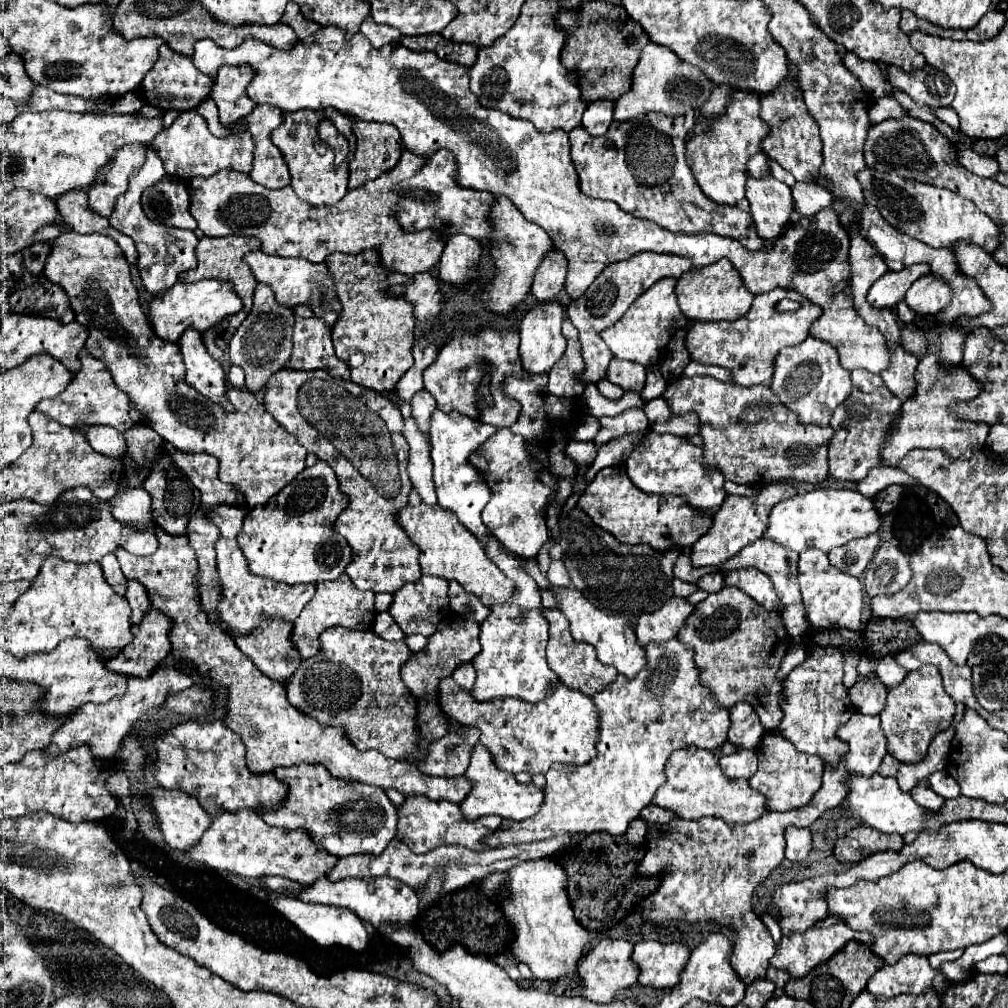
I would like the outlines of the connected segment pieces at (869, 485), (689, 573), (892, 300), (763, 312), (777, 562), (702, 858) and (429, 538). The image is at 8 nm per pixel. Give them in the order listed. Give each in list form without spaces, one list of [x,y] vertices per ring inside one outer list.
[[[877,466],[877,468],[871,468],[871,470],[869,470],[869,474],[867,474],[865,480],[855,482],[855,490],[871,498],[873,494],[877,494],[879,490],[883,490],[883,488],[887,488],[887,486],[911,486],[917,484],[916,480],[907,476],[903,470],[889,468],[889,466]]]
[[[685,550],[685,552],[681,554],[681,558],[677,560],[675,576],[681,578],[681,580],[685,580],[685,582],[695,584],[701,576],[705,576],[705,574],[709,574],[709,572],[715,572],[715,570],[717,570],[717,566],[705,566],[705,568],[693,568],[693,566],[689,566],[689,554],[687,554],[687,550]]]
[[[913,264],[899,272],[887,272],[869,288],[869,294],[867,294],[869,304],[879,308],[893,308],[905,298],[909,286],[927,272],[929,272],[927,264]]]
[[[775,288],[771,292],[757,294],[751,310],[733,322],[719,320],[693,324],[685,336],[685,346],[691,360],[727,368],[731,372],[731,380],[741,386],[769,384],[773,374],[773,358],[779,354],[779,350],[801,344],[809,336],[811,322],[821,316],[821,308],[805,300],[797,300],[801,302],[801,308],[795,312],[775,312],[775,304],[781,298],[791,298],[793,294],[793,290]]]
[[[757,542],[745,546],[739,554],[719,564],[719,570],[741,570],[741,568],[757,568],[775,582],[775,590],[784,606],[801,604],[801,592],[797,579],[799,554],[793,550],[785,550],[781,546],[773,546],[767,542]]]
[[[855,712],[847,724],[839,728],[839,738],[849,744],[849,754],[839,768],[825,768],[823,784],[807,806],[789,812],[765,812],[761,818],[745,824],[727,824],[715,816],[699,820],[673,818],[669,824],[651,824],[647,834],[647,854],[637,868],[637,876],[655,876],[659,888],[641,898],[633,912],[651,922],[685,920],[695,924],[705,920],[727,926],[737,934],[731,950],[731,968],[745,984],[751,984],[755,978],[765,978],[769,958],[775,954],[775,942],[761,918],[751,910],[751,896],[785,858],[783,830],[789,824],[811,826],[825,810],[839,806],[847,794],[843,778],[847,774],[875,774],[881,758],[887,754],[879,716]]]
[[[439,504],[427,506],[405,506],[397,514],[399,524],[403,526],[405,534],[419,546],[419,564],[423,574],[445,578],[445,580],[457,580],[465,592],[477,594],[481,602],[493,606],[493,604],[505,604],[511,598],[513,582],[507,580],[507,576],[485,556],[483,546],[475,540],[475,536],[457,522],[451,510],[443,510]]]

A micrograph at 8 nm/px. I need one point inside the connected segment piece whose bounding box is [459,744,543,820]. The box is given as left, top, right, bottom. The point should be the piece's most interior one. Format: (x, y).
(494, 791)

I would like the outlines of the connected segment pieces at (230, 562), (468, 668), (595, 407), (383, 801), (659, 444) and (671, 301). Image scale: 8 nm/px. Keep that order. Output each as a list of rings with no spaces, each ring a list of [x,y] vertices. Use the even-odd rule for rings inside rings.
[[[215,504],[205,512],[205,518],[209,518],[219,530],[221,536],[215,544],[217,552],[217,572],[219,572],[219,582],[221,582],[221,602],[217,606],[217,616],[219,620],[227,626],[227,634],[237,638],[251,634],[261,626],[263,616],[271,616],[277,620],[287,620],[293,622],[303,606],[313,598],[315,586],[313,584],[297,584],[297,586],[285,586],[281,582],[269,582],[269,578],[257,578],[249,574],[245,566],[245,556],[241,554],[235,536],[241,532],[241,524],[245,518],[245,512],[233,504]]]
[[[465,662],[465,664],[457,666],[453,670],[453,680],[459,686],[463,686],[465,690],[471,690],[473,688],[473,682],[475,682],[475,668],[473,668],[473,664],[471,662]]]
[[[587,386],[583,392],[583,404],[587,414],[596,418],[602,416],[617,416],[626,409],[633,408],[633,406],[643,406],[641,396],[639,394],[623,394],[617,400],[609,400],[605,396],[599,394],[599,390],[593,386]]]
[[[321,764],[275,768],[273,774],[289,786],[289,792],[277,810],[255,810],[267,824],[289,830],[305,828],[317,846],[339,858],[353,854],[381,854],[381,850],[385,850],[395,838],[397,810],[389,804],[385,790],[379,786],[333,778]]]
[[[647,432],[645,440],[627,458],[627,476],[631,482],[647,494],[673,494],[685,498],[687,506],[695,510],[715,508],[723,504],[725,498],[725,478],[721,472],[703,466],[701,448],[693,446],[685,438],[673,434],[653,434]]]
[[[671,278],[657,282],[657,286],[651,286],[649,292],[641,294],[641,298],[637,298],[629,306],[629,310],[617,324],[601,332],[601,338],[611,348],[615,358],[637,362],[643,366],[653,366],[661,360],[669,344],[669,338],[675,334],[675,330],[685,328],[689,322],[681,312],[681,308],[677,306],[675,286],[677,286],[677,280],[671,280]]]

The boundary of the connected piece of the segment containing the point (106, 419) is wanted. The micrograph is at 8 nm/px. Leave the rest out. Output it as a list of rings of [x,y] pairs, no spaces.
[[[85,348],[81,352],[81,370],[75,374],[69,386],[59,396],[43,400],[35,410],[69,428],[73,428],[81,420],[89,424],[105,424],[119,432],[125,432],[133,426],[133,420],[129,418],[129,398],[125,398],[125,394],[117,388],[109,370],[105,370],[105,364],[93,358]]]

